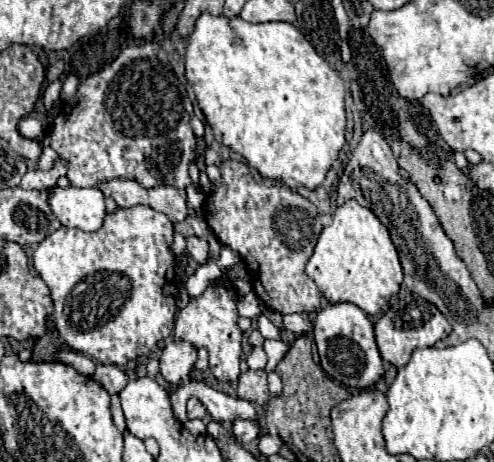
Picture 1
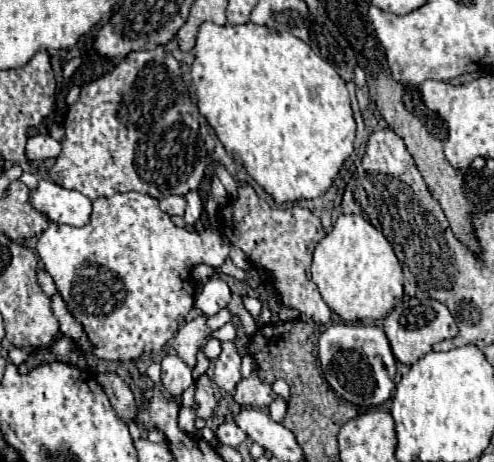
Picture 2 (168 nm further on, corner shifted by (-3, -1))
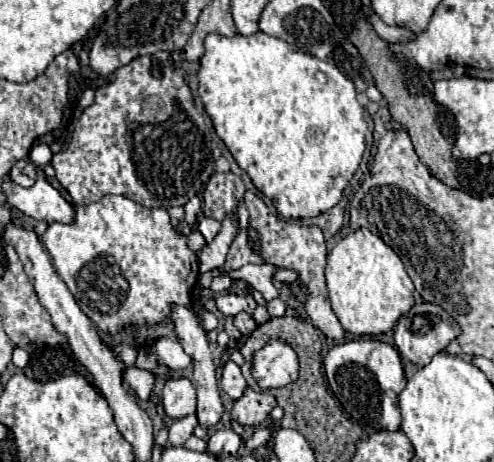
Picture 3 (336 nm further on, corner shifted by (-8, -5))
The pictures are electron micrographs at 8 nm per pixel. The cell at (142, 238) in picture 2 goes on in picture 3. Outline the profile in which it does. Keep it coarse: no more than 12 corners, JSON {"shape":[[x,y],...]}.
{"shape":[[118,195],[42,241],[102,331],[192,305],[198,231]]}

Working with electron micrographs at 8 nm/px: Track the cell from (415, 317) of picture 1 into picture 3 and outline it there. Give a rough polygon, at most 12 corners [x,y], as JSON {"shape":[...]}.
{"shape":[[418,301],[394,327],[394,345],[418,367],[460,335],[438,305]]}

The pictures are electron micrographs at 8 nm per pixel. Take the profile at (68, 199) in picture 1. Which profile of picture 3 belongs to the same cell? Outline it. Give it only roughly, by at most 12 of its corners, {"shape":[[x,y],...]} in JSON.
{"shape":[[42,177],[12,179],[2,193],[12,209],[46,223],[72,221],[74,207]]}

